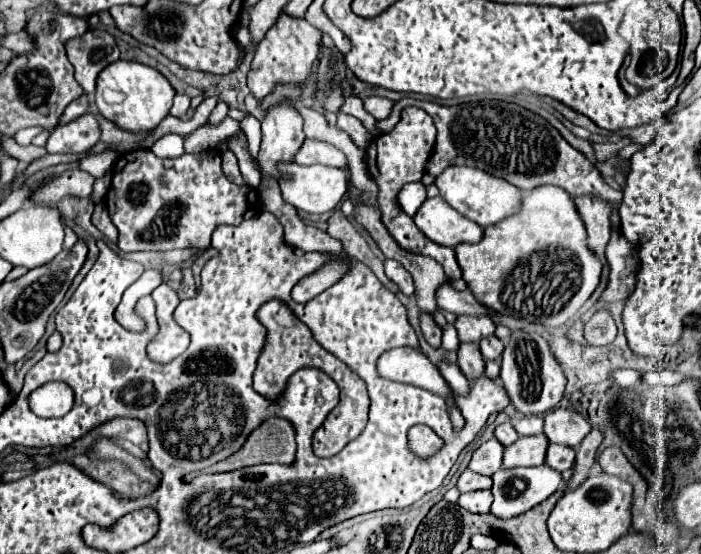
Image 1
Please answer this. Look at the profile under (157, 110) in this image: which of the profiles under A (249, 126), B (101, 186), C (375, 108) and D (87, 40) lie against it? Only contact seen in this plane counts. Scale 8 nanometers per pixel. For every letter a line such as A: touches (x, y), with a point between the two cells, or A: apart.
A: apart
B: apart
C: apart
D: touches (99, 74)

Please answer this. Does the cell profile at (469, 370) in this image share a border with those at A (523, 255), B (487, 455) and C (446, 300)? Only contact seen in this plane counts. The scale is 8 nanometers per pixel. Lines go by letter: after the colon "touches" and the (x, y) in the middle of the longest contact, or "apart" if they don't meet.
A: apart
B: apart
C: apart

